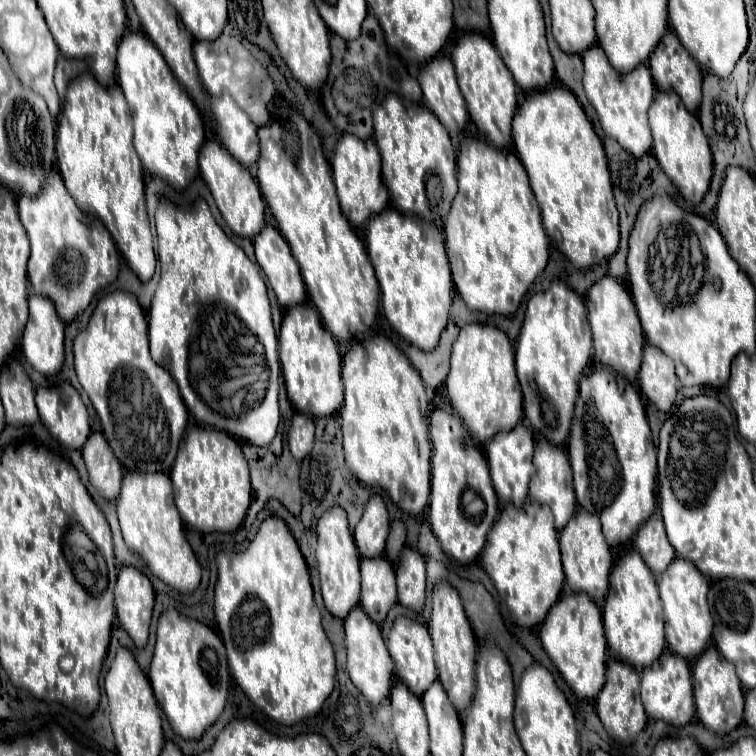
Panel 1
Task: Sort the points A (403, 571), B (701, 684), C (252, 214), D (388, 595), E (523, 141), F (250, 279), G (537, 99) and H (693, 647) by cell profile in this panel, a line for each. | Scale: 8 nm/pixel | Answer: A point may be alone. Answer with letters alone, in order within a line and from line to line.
A
B
C
D
E G
F
H

